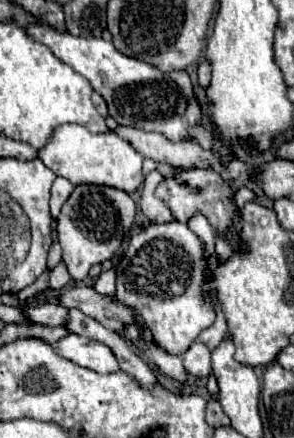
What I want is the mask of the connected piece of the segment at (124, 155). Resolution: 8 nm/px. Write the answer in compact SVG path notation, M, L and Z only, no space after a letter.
M61 125L53 131L49 143L43 149L39 149L39 159L55 175L69 179L73 185L95 183L133 193L145 179L141 171L143 155L137 153L133 145L121 139L115 131L105 131L95 135L81 125Z

